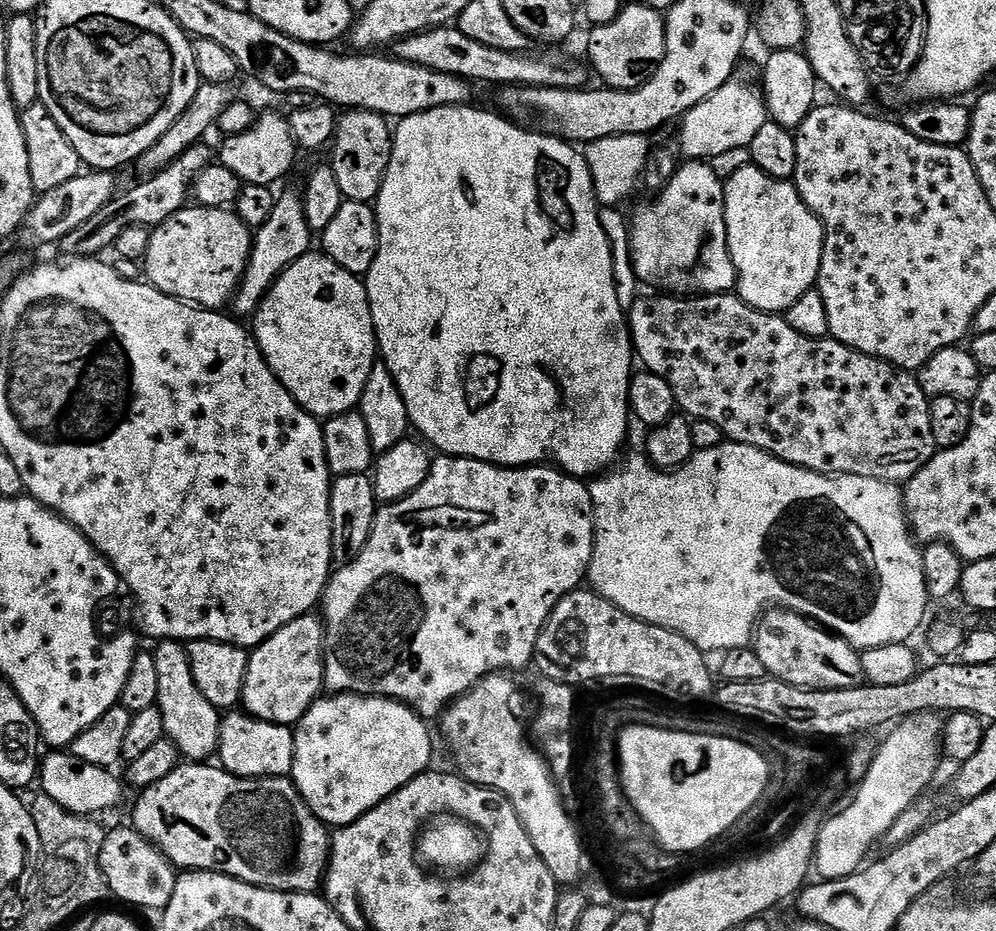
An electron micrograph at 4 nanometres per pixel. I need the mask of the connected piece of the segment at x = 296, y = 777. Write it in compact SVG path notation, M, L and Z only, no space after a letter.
M328 694L317 698L300 723L295 725L296 753L290 779L322 823L333 829L345 828L378 806L378 802L390 798L390 794L406 786L406 782L429 771L432 736L424 724L427 723L414 709L401 700L391 700L389 696Z

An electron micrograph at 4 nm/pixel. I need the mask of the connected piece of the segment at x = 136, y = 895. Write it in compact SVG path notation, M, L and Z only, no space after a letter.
M131 826L116 828L107 833L100 851L102 874L113 897L125 900L136 908L163 910L170 902L176 885L177 869L150 843L141 832Z

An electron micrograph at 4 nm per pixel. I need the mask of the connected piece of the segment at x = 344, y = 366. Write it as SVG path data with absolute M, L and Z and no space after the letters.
M309 254L298 258L292 265L285 268L284 272L272 283L272 289L260 301L260 307L254 313L255 320L256 328L254 327L254 335L256 344L260 348L260 353L262 353L264 360L272 368L274 375L280 380L280 385L296 399L300 407L305 408L314 417L327 418L329 416L337 416L343 412L351 412L359 405L362 398L362 390L366 386L368 375L378 356L376 331L374 330L372 311L370 310L370 302L368 301L368 290L365 281L361 277L350 274L342 266L335 264L330 257L323 254L317 254L317 256Z

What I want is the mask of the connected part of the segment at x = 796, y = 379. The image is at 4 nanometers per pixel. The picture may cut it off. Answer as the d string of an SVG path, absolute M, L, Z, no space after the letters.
M648 294L652 296L648 296L645 300L636 300L626 312L626 327L630 333L630 339L632 342L632 347L634 349L635 355L638 357L639 363L640 360L645 369L647 371L653 372L655 376L660 376L663 380L669 384L670 387L674 390L674 398L676 399L677 405L689 417L695 418L697 420L705 420L706 422L713 423L714 426L718 428L723 435L727 437L731 443L734 444L745 444L746 446L750 446L751 448L757 448L758 450L762 450L763 452L769 452L771 456L777 456L779 460L782 462L786 462L787 464L793 464L794 466L798 466L799 468L805 468L806 470L810 470L811 472L821 472L824 476L861 476L862 478L874 478L875 480L885 480L888 484L899 485L901 482L907 482L912 479L914 474L918 474L918 470L922 470L922 466L926 466L926 462L931 460L933 456L936 455L938 449L936 443L934 442L934 434L930 430L930 398L925 392L922 390L922 386L920 385L919 379L913 373L908 372L904 368L896 368L892 364L887 364L885 360L879 360L878 358L874 358L873 356L867 356L866 354L862 354L858 350L854 350L853 348L848 348L844 344L839 344L836 340L831 338L825 338L823 340L815 340L814 338L806 338L802 334L798 334L798 330L794 330L789 326L787 319L783 315L773 314L770 312L760 312L756 308L751 308L750 305L746 303L746 301L740 299L739 295L736 294L721 294L719 296L706 296L699 295L693 296L691 298L681 298L676 294Z

